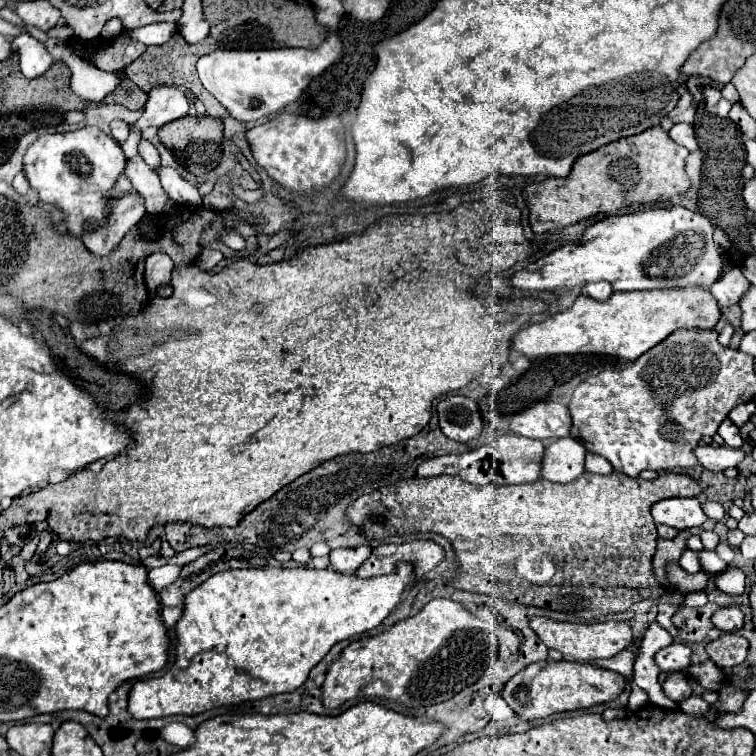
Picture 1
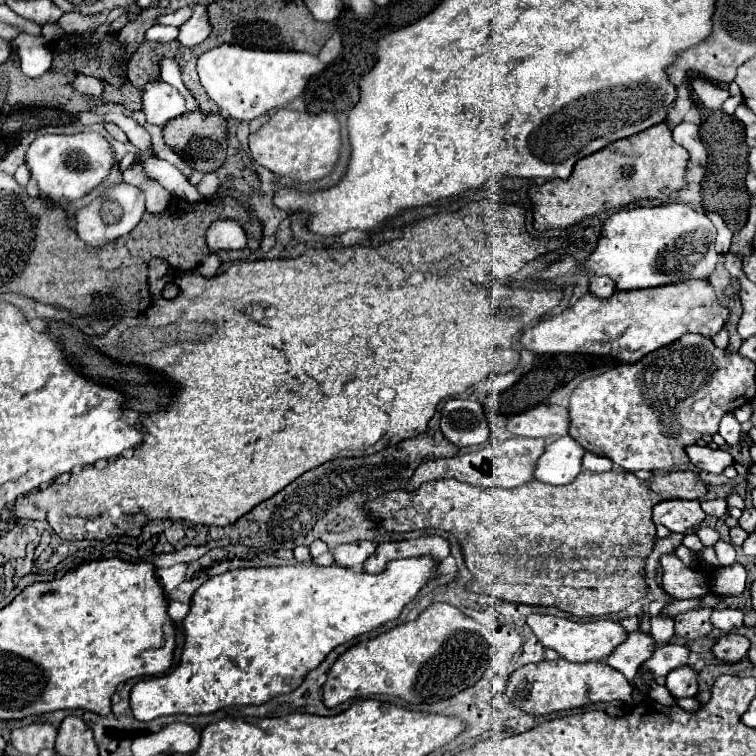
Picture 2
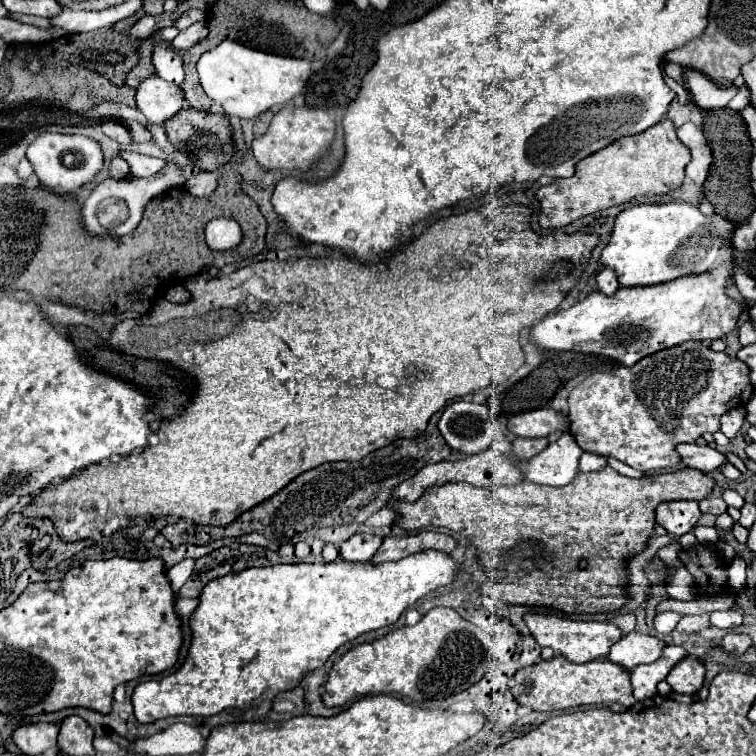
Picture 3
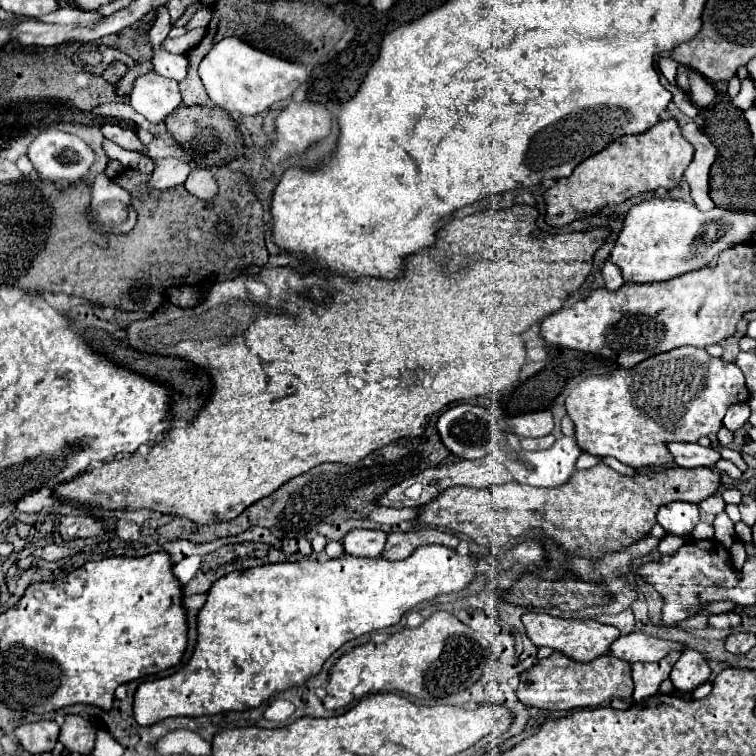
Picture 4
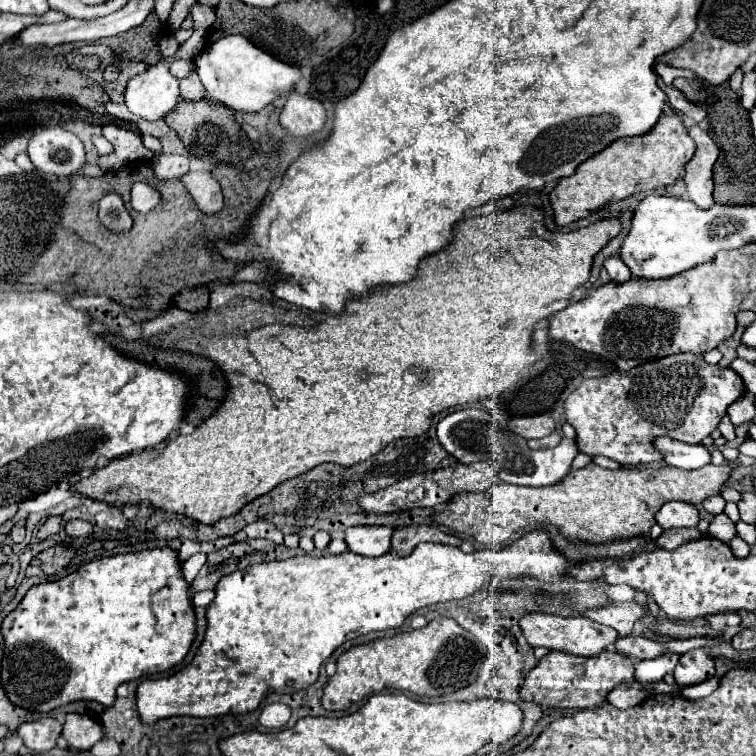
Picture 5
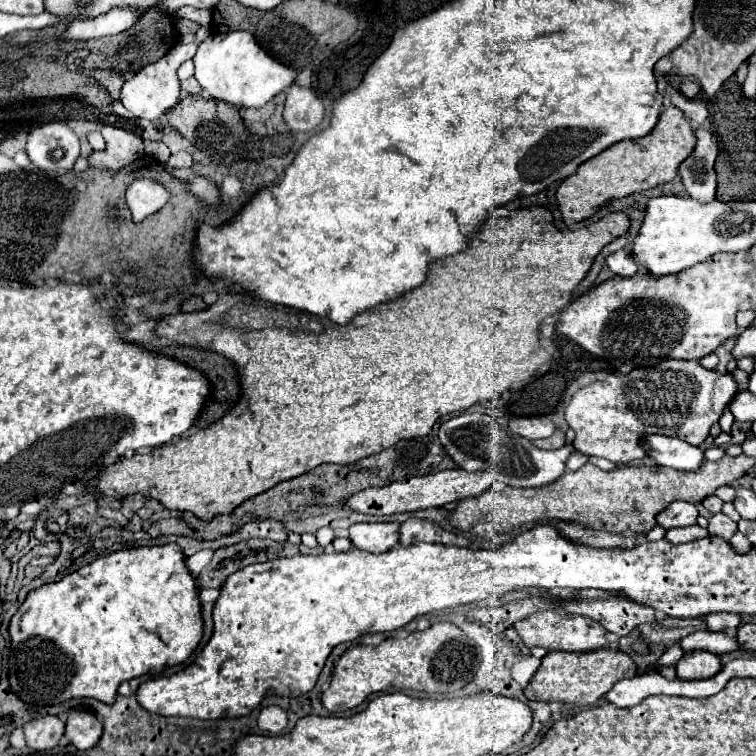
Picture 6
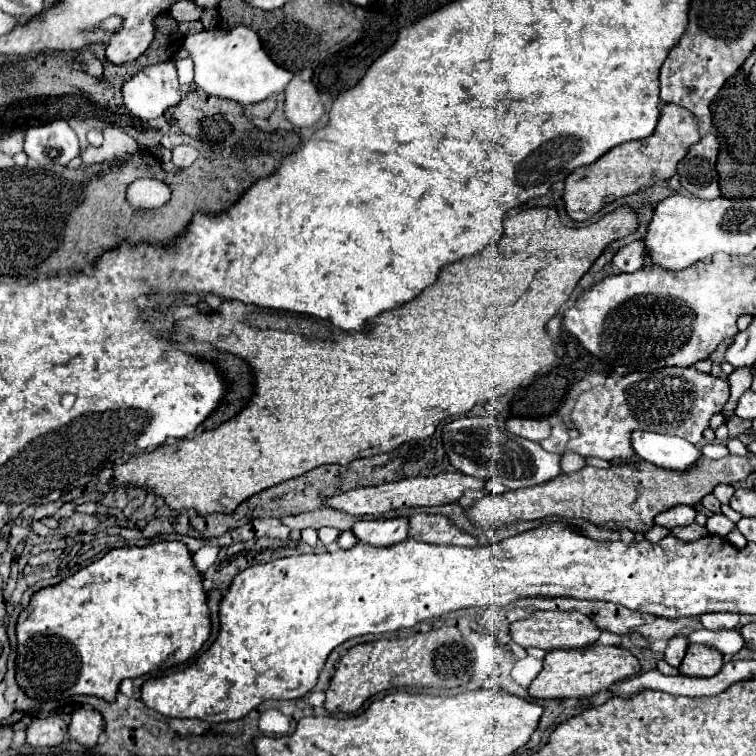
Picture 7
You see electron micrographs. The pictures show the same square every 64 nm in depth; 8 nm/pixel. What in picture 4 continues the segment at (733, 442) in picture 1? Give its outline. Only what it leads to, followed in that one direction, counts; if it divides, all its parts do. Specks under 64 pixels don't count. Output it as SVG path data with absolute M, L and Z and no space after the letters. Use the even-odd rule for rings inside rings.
M734 404L732 408L728 408L728 412L726 412L726 416L724 416L724 426L734 432L734 430L738 430L740 426L744 426L748 418L750 418L750 408L748 408L748 404Z

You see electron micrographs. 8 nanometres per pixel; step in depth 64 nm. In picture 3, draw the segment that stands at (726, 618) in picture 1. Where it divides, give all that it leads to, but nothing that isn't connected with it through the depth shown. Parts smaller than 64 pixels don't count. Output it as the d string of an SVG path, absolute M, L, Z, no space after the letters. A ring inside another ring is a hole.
M736 610L714 612L714 614L710 614L710 624L716 628L736 628L742 624L742 616Z

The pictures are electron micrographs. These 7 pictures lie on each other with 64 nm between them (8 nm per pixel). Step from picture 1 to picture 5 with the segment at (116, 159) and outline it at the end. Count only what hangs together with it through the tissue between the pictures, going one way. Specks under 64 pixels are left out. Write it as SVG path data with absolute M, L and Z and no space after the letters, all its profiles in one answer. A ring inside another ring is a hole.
M44 126L34 132L28 144L28 156L40 172L60 178L76 174L86 162L80 138L62 126Z

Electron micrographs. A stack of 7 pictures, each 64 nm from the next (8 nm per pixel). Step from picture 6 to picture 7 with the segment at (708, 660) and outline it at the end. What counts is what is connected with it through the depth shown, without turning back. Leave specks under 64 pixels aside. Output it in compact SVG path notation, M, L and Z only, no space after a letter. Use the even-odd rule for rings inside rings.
M690 644L686 658L680 664L680 674L708 678L720 672L724 666L724 654L716 652L716 648L706 648L700 644Z

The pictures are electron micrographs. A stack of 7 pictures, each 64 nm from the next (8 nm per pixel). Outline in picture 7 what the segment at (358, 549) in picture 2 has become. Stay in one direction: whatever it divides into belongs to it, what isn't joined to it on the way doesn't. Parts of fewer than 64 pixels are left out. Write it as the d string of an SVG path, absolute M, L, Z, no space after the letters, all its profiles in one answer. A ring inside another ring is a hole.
M388 518L388 520L360 520L352 526L358 542L372 546L390 546L408 538L408 518Z

